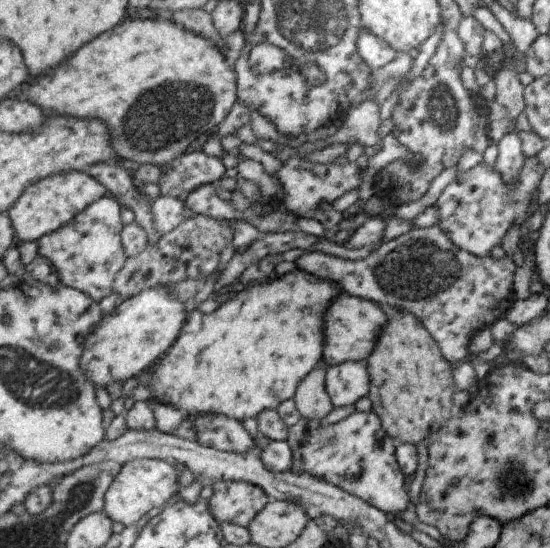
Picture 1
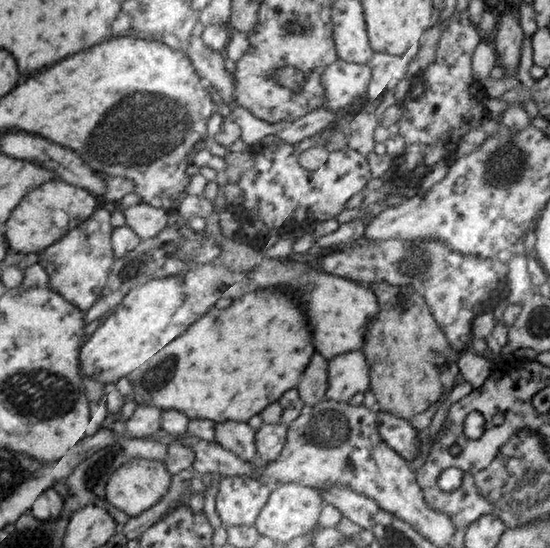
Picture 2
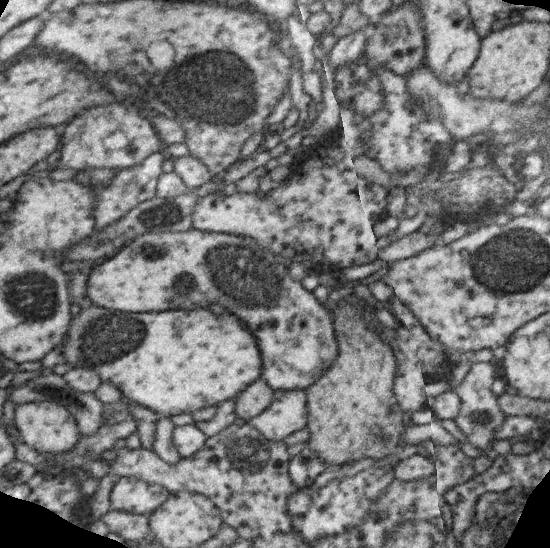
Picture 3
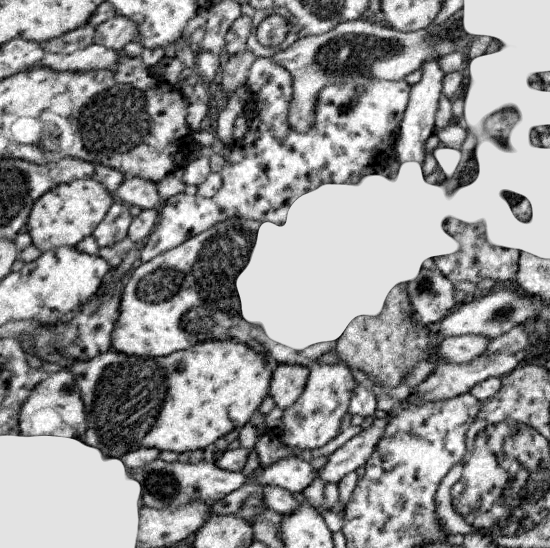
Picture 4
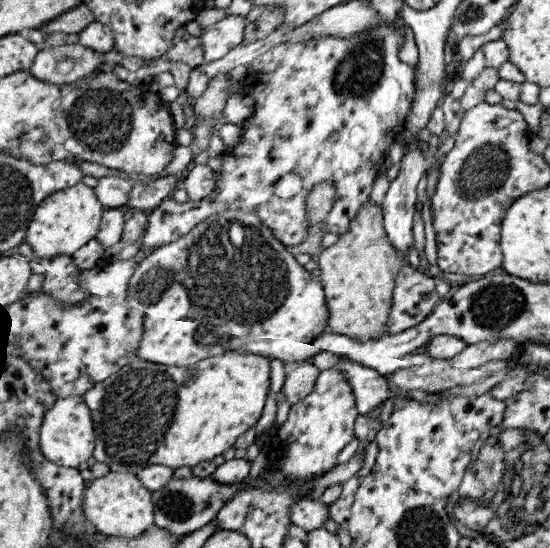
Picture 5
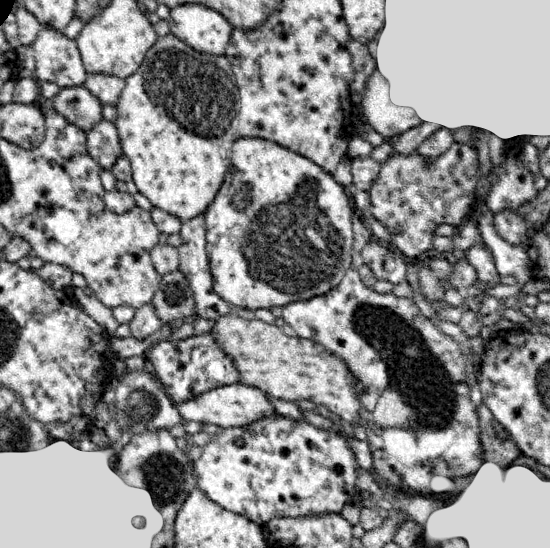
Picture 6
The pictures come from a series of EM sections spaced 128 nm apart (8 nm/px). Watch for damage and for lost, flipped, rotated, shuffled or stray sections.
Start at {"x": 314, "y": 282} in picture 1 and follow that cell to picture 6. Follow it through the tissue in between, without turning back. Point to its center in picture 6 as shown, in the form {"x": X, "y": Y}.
{"x": 176, "y": 118}

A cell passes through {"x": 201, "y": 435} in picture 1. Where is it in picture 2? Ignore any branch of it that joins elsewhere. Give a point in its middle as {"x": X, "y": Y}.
{"x": 240, "y": 438}

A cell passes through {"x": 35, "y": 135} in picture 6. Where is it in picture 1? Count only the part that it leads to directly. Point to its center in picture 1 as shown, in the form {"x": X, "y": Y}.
{"x": 240, "y": 503}

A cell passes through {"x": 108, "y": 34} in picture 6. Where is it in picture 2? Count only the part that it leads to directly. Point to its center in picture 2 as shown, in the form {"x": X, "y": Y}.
{"x": 140, "y": 486}

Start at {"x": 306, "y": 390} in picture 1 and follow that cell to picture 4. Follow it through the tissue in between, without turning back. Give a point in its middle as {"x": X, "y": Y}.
{"x": 290, "y": 381}

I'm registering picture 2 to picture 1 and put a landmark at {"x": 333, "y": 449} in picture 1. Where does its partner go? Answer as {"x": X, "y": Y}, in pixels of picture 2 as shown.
{"x": 341, "y": 440}

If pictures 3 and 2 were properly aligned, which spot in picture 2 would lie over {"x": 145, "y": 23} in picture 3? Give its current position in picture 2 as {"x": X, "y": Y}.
{"x": 36, "y": 98}

